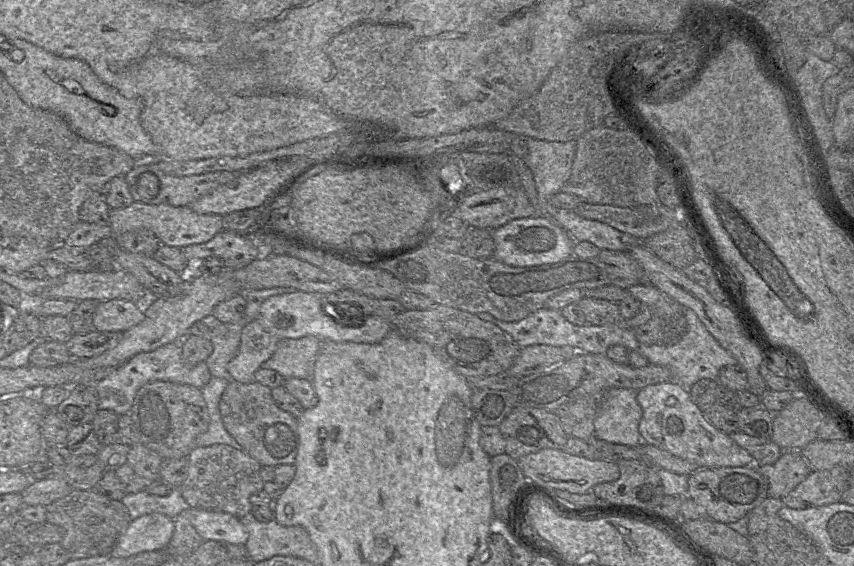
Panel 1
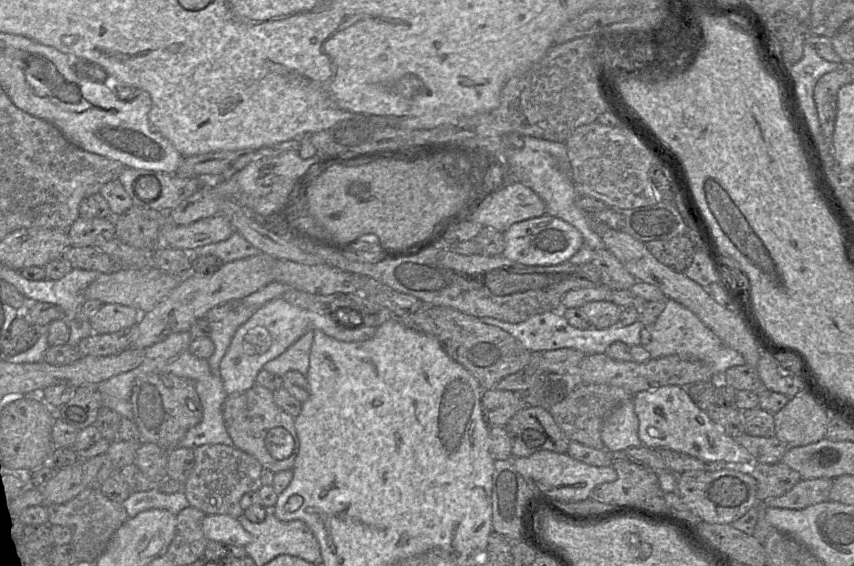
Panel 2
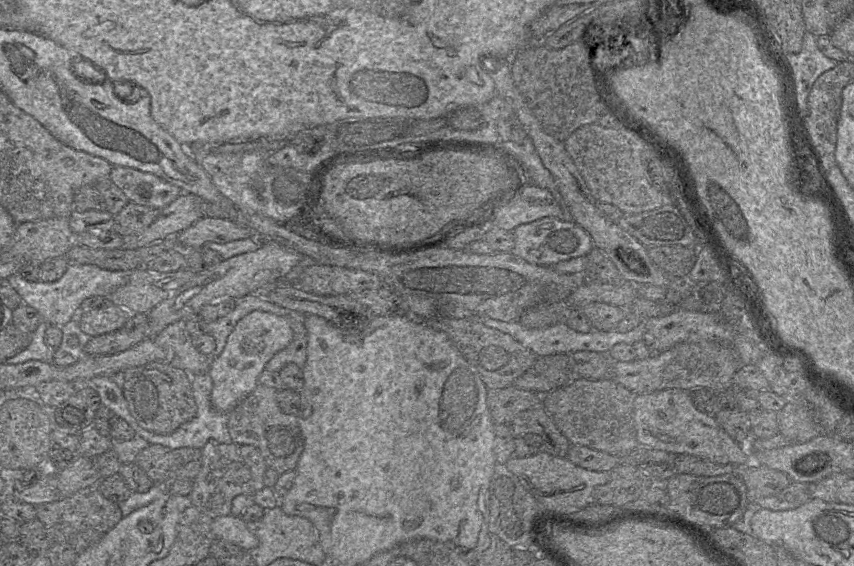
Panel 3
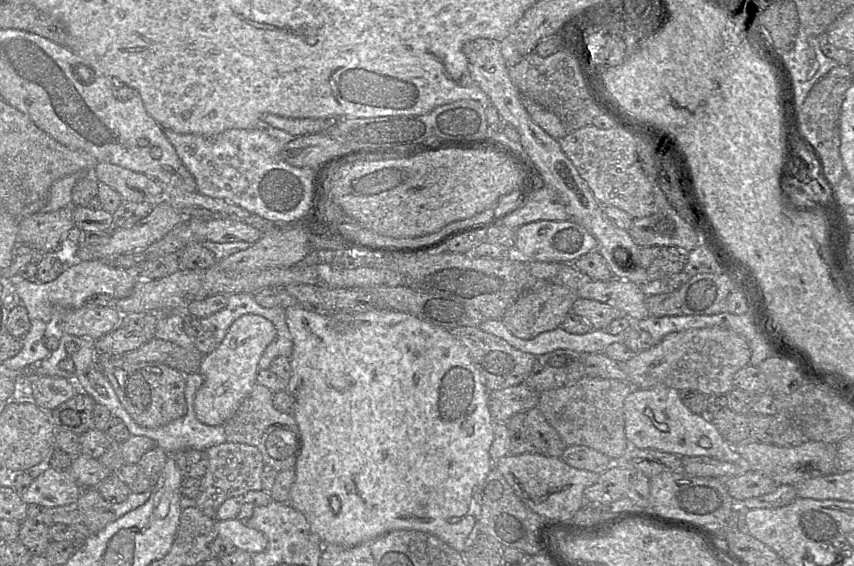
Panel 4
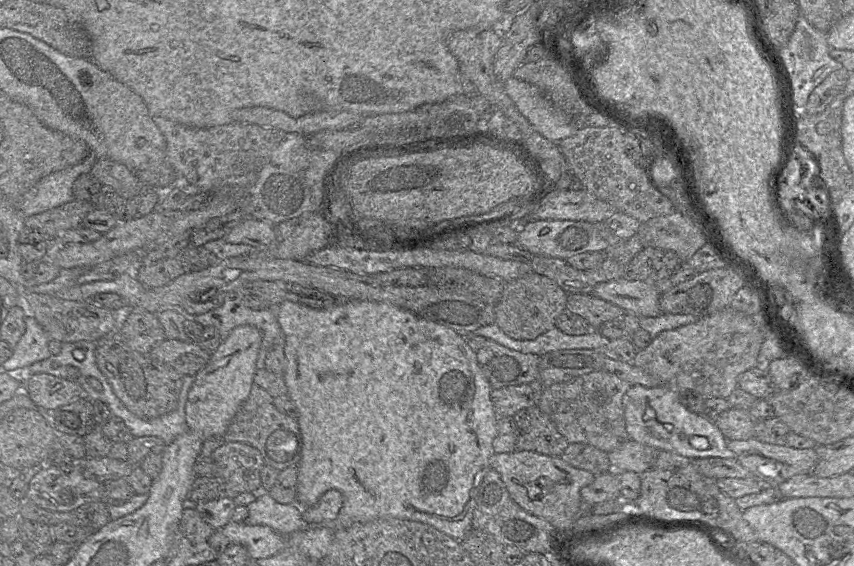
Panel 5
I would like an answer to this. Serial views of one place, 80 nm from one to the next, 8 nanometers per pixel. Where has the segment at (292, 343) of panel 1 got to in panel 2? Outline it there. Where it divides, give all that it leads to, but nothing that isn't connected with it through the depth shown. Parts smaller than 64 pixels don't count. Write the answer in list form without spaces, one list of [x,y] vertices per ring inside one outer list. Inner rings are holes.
[[[313,330],[307,331],[281,355],[267,362],[263,369],[280,377],[291,370],[296,370],[306,375],[310,364],[313,338]]]

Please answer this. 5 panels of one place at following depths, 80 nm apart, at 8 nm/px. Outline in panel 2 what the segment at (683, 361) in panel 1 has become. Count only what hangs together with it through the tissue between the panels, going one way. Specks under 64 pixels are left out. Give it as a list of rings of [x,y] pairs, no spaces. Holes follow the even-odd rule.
[[[666,300],[665,308],[654,324],[644,325],[652,335],[650,343],[643,345],[651,358],[677,355],[689,361],[705,363],[713,373],[713,379],[719,379],[733,366],[746,364],[743,356],[725,345],[692,311],[673,300]]]

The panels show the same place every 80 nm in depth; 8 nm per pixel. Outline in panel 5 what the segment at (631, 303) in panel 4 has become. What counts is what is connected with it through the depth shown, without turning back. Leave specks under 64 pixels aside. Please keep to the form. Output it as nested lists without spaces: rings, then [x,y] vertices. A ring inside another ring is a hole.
[[[620,277],[597,284],[591,294],[638,317],[656,317],[662,314],[660,294],[650,282]]]

